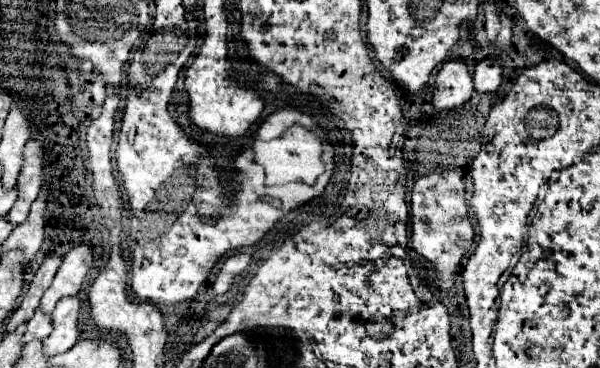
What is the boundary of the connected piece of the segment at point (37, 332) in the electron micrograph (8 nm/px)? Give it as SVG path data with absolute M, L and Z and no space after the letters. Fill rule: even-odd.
M36 309L34 317L26 323L26 333L24 333L24 343L32 341L32 339L40 339L44 341L48 335L52 333L52 323L50 323L50 315L44 315L40 309Z

